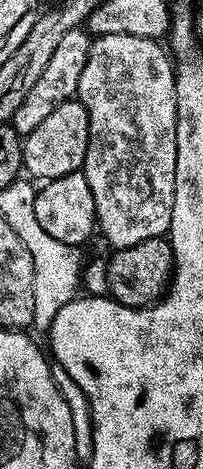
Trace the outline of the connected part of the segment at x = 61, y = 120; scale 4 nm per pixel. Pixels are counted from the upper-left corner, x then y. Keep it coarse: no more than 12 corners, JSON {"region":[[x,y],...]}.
{"region":[[78,98],[22,136],[23,171],[82,171],[89,113]]}

